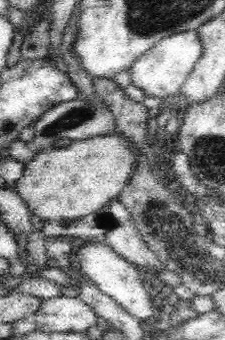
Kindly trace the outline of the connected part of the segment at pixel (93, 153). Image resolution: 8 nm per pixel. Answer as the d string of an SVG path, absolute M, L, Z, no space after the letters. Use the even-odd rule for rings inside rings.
M113 132L106 136L72 141L64 147L50 147L39 151L24 165L24 173L17 181L17 191L27 202L31 214L47 221L70 219L75 222L85 214L101 209L109 201L119 199L121 191L127 187L133 173L137 171L139 171L139 158L137 153L133 152L131 140L120 132Z

